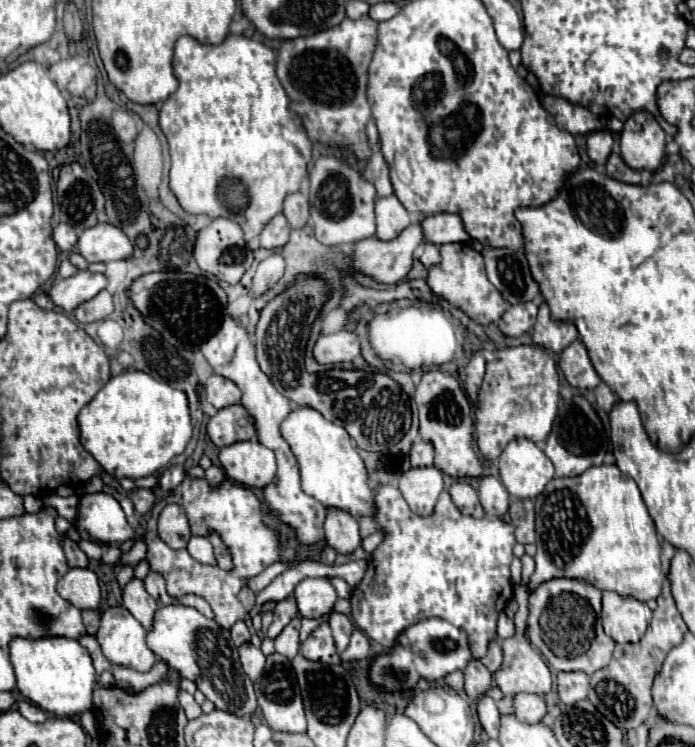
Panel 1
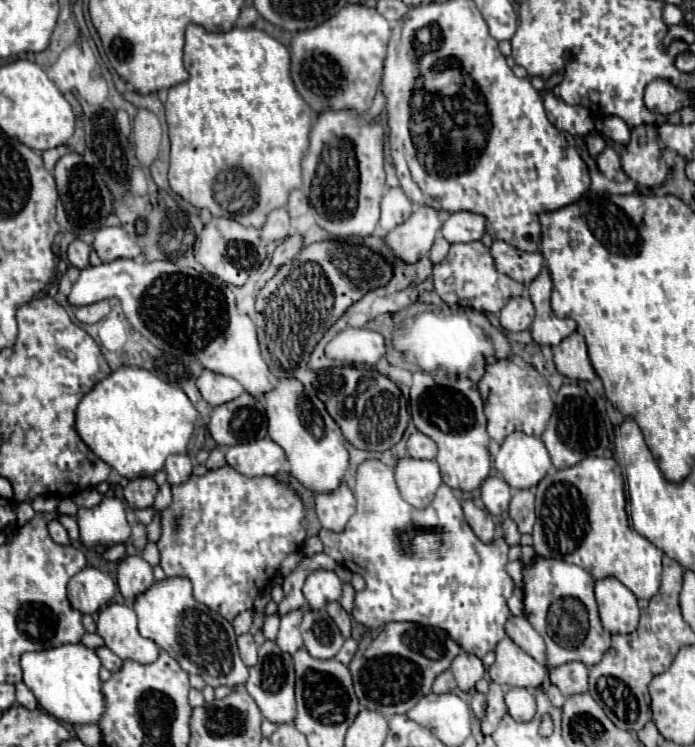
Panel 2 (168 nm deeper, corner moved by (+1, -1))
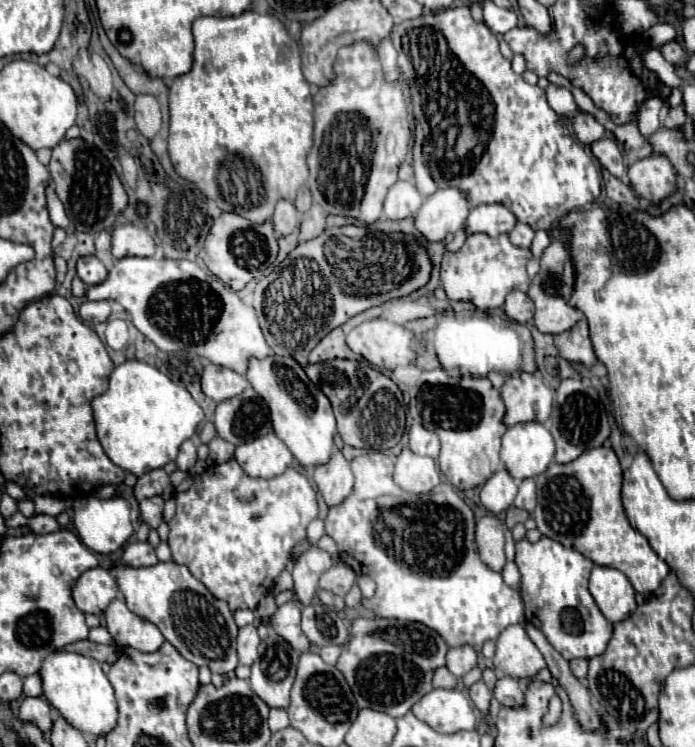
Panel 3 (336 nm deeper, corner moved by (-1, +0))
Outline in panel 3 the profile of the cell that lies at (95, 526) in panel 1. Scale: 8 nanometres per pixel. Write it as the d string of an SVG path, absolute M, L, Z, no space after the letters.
M97 496L79 498L73 502L73 512L73 524L81 542L97 554L111 554L119 550L127 544L129 536L133 534L133 526L129 520L129 504L119 496L113 496L109 500L101 500Z

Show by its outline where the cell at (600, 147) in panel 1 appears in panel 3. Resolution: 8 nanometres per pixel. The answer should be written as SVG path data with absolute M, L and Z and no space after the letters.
M581 112L581 114L577 114L577 116L573 118L573 128L575 128L577 138L579 138L583 144L593 144L593 142L601 140L603 134L605 134L603 126L601 126L591 114L587 114L587 112Z

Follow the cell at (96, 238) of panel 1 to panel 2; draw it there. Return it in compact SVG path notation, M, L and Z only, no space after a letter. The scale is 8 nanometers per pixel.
M103 227L95 235L93 249L103 261L115 261L115 259L135 259L141 255L141 245L129 237L129 233L123 227Z

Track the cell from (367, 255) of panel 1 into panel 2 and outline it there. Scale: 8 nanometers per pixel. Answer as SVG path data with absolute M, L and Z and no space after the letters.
M421 205L413 215L387 233L387 243L395 255L407 263L415 263L421 257L427 257L437 231L443 227L443 217L437 209Z

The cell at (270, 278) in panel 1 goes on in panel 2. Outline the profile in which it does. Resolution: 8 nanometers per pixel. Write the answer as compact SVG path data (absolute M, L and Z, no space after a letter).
M295 233L295 235L287 237L287 239L275 249L275 253L273 253L273 257L271 257L271 263L279 267L281 263L291 261L291 259L301 251L301 247L303 247L303 235L301 235L301 233Z

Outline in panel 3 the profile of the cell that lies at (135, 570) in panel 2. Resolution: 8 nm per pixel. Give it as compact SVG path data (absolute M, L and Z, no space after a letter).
M131 542L123 550L123 564L131 568L147 568L157 564L157 556L147 542Z

